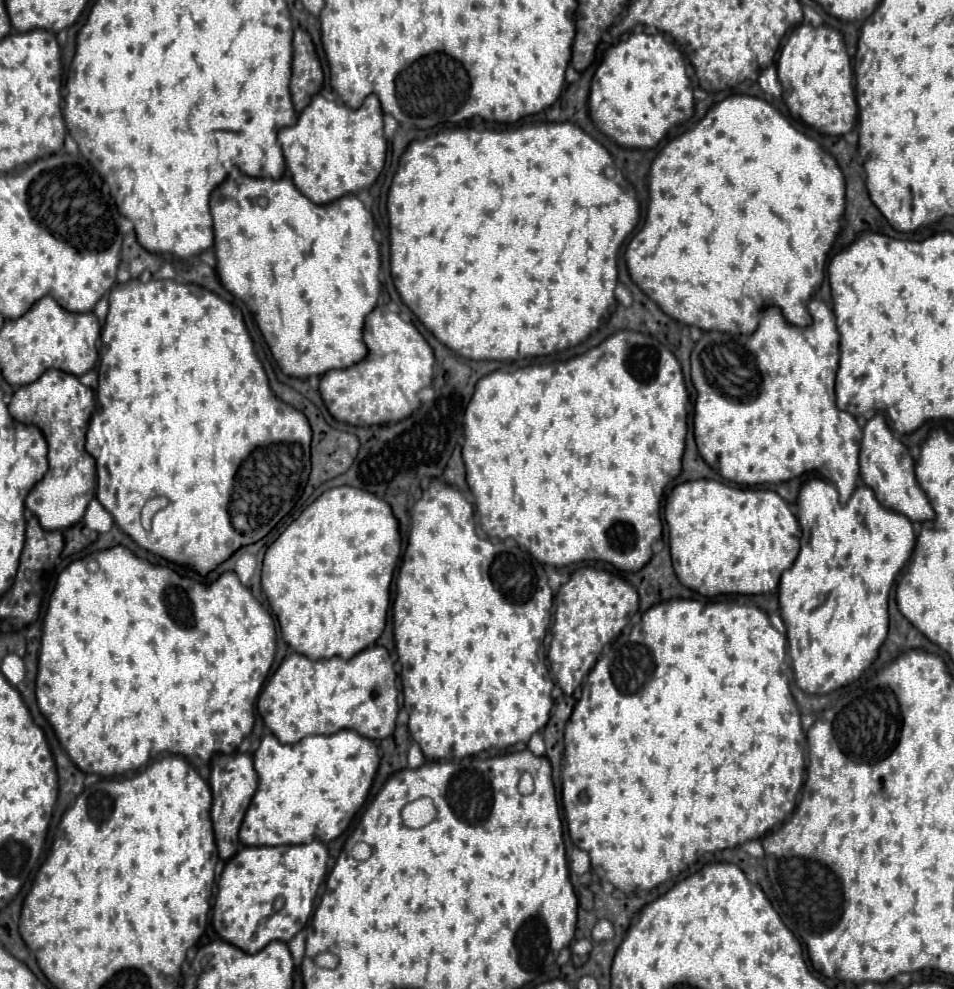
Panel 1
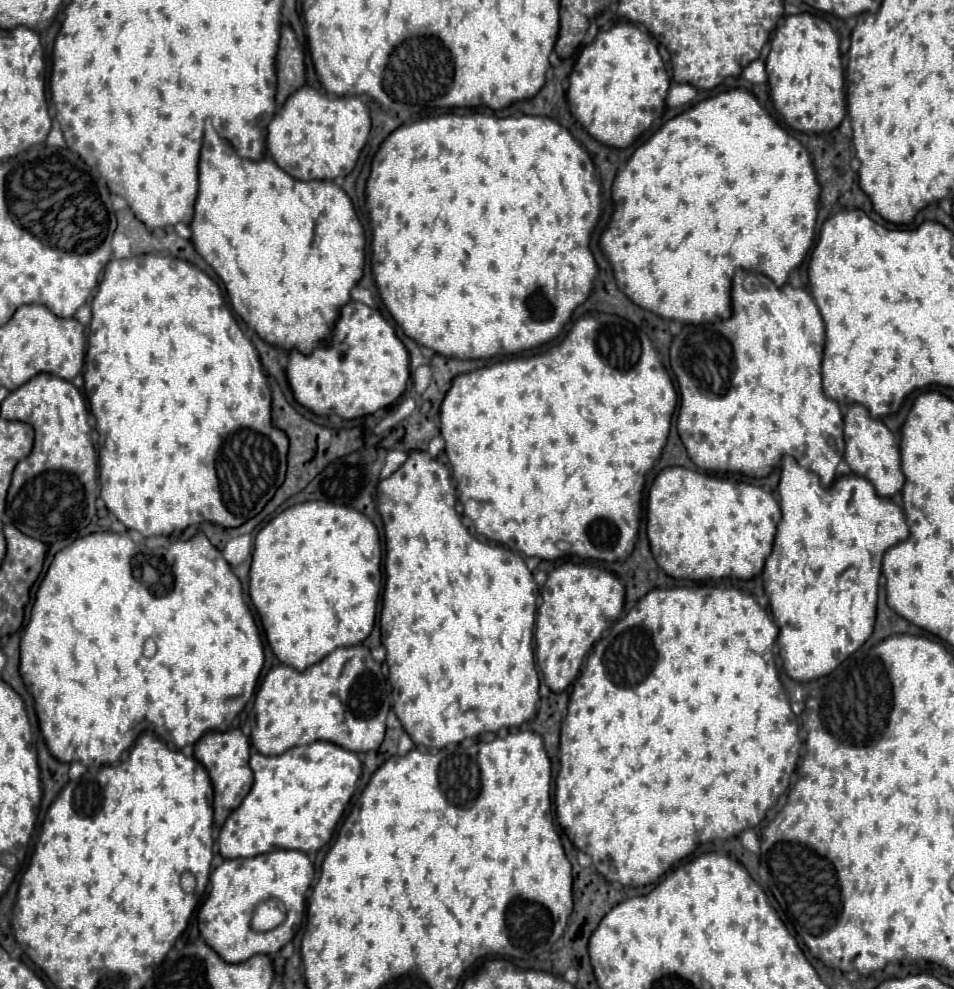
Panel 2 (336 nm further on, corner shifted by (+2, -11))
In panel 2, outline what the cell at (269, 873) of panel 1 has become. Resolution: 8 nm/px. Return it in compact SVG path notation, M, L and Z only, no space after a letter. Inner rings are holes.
M275 850L253 858L235 858L225 860L219 868L211 872L211 890L197 912L199 932L203 940L231 964L245 962L255 954L273 954L279 952L295 934L303 920L305 912L305 894L313 880L313 864L307 854L299 850ZM275 898L285 904L287 918L273 930L255 932L251 928L251 916L263 900Z

